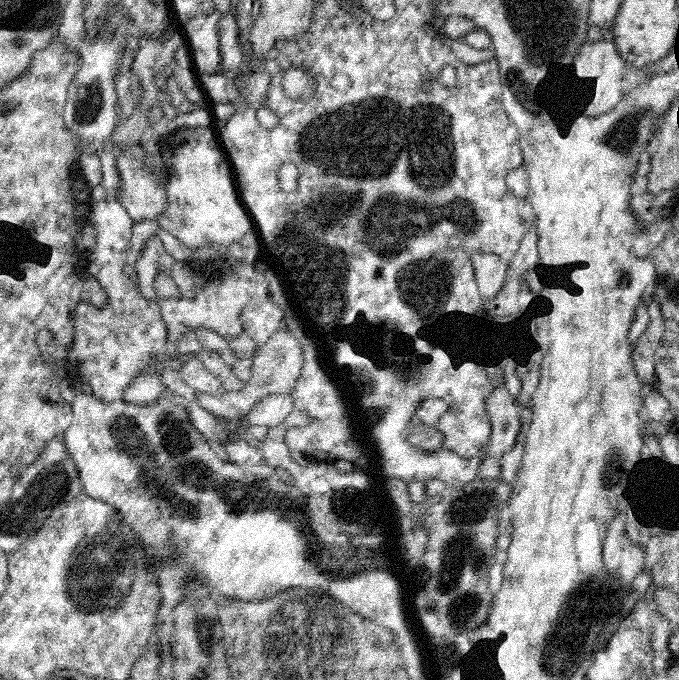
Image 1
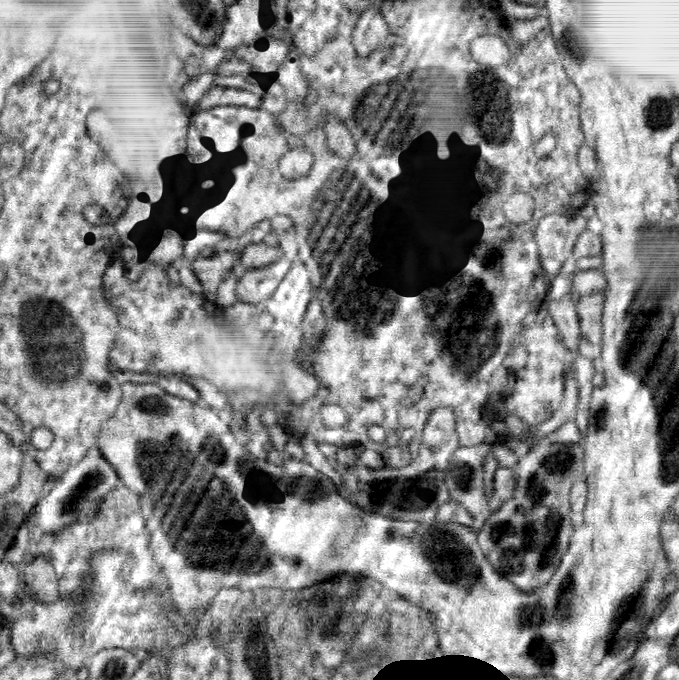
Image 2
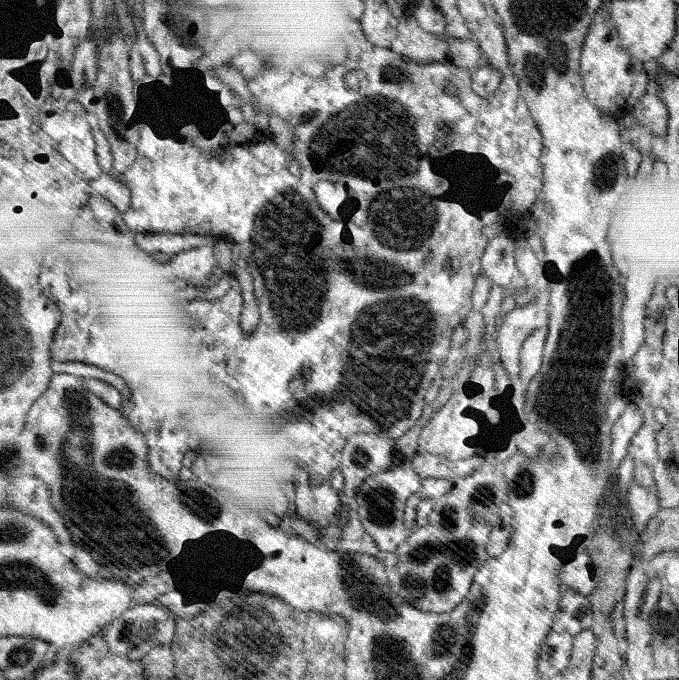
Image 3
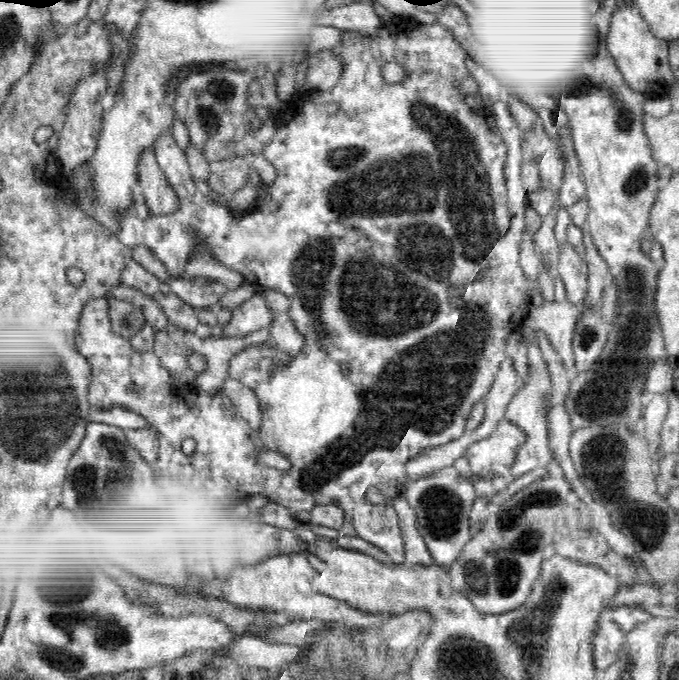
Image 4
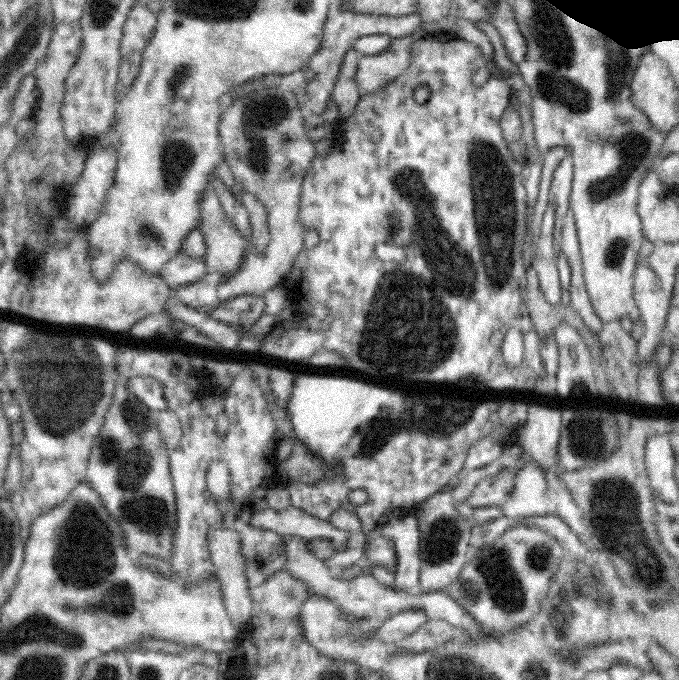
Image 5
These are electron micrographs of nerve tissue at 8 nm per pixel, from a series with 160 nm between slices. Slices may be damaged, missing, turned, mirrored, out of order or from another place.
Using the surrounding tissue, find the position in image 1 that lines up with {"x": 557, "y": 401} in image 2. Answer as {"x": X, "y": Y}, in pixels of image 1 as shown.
{"x": 488, "y": 439}

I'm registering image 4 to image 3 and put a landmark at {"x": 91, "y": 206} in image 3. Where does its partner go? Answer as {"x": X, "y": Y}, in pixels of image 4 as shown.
{"x": 124, "y": 256}

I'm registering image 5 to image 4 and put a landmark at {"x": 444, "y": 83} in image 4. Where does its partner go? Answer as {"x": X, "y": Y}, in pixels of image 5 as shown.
{"x": 483, "y": 98}

